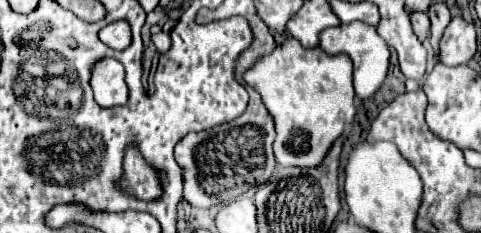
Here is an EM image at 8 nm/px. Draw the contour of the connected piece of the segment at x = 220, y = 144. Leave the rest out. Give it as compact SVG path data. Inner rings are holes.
M247 87L247 91L249 105L243 115L229 123L199 133L189 133L175 145L175 161L179 161L185 179L183 199L193 207L209 209L225 199L249 191L251 187L263 185L273 175L275 169L275 157L271 147L275 139L273 117L265 109L259 93L253 91L251 87Z

